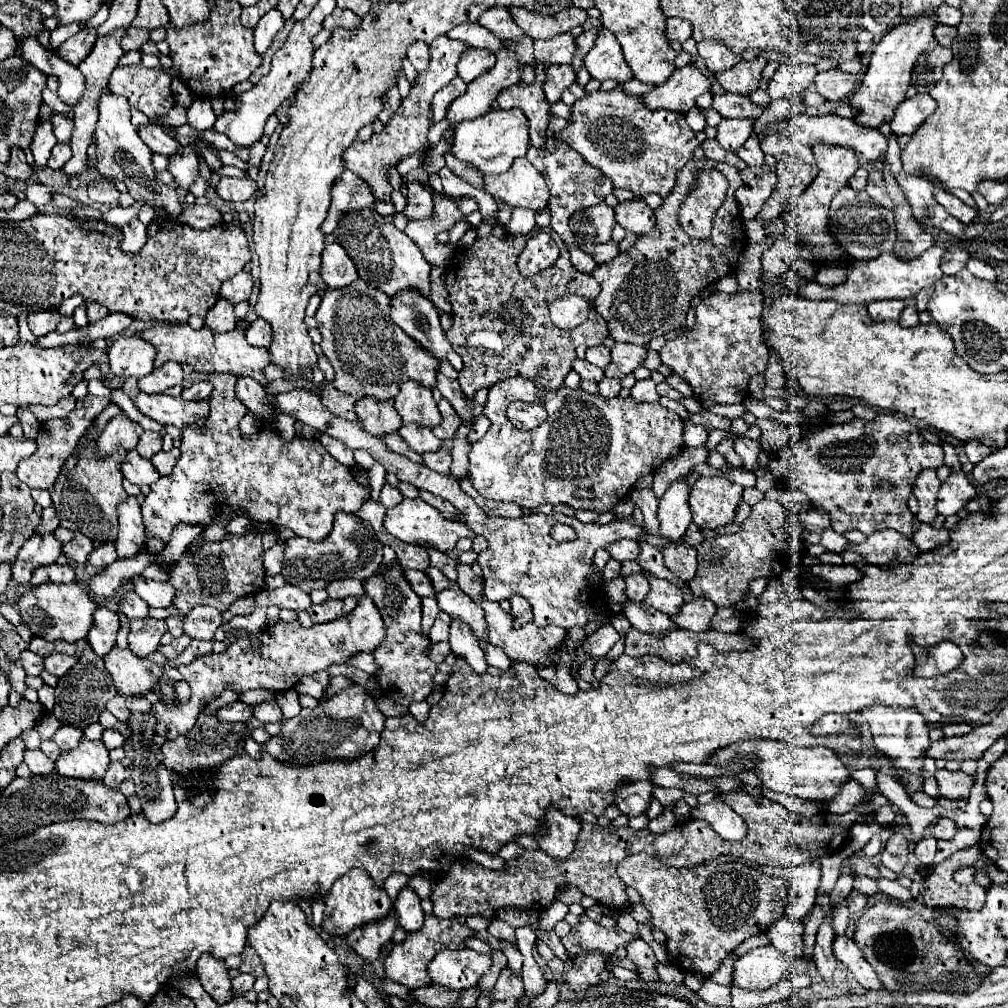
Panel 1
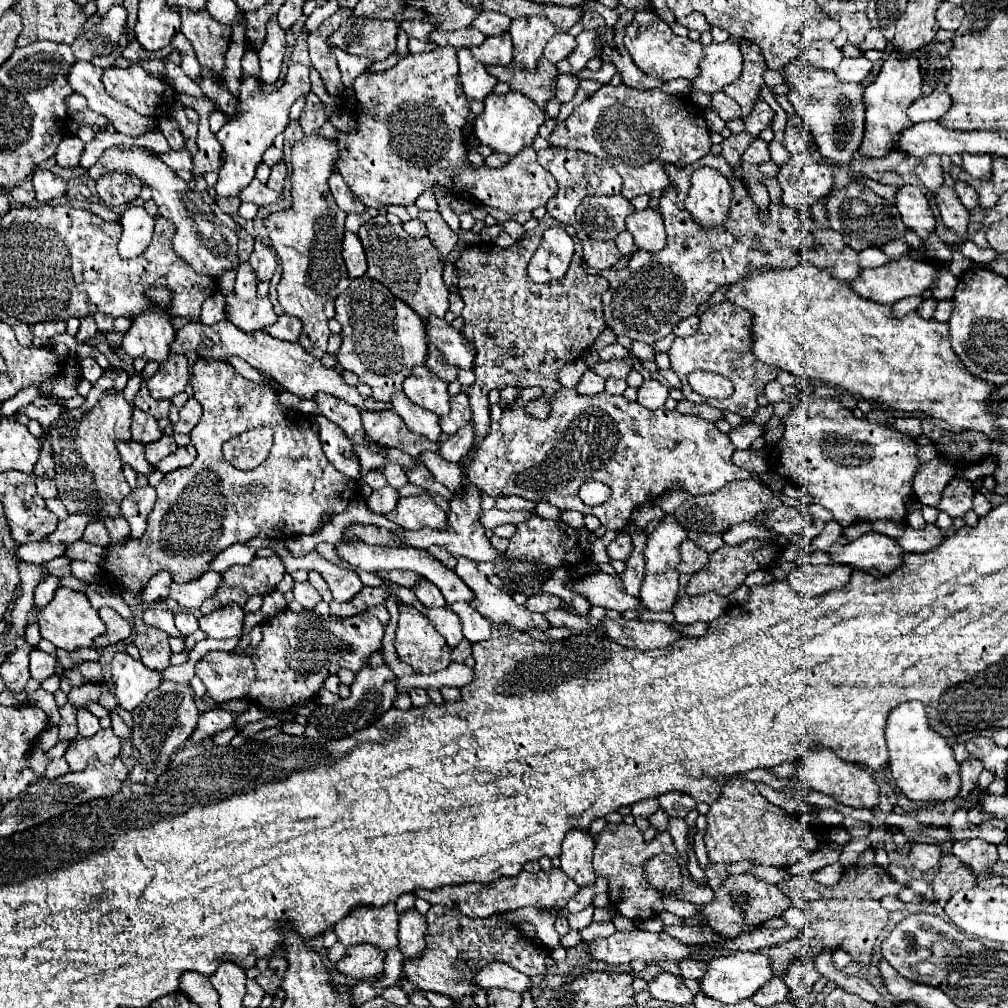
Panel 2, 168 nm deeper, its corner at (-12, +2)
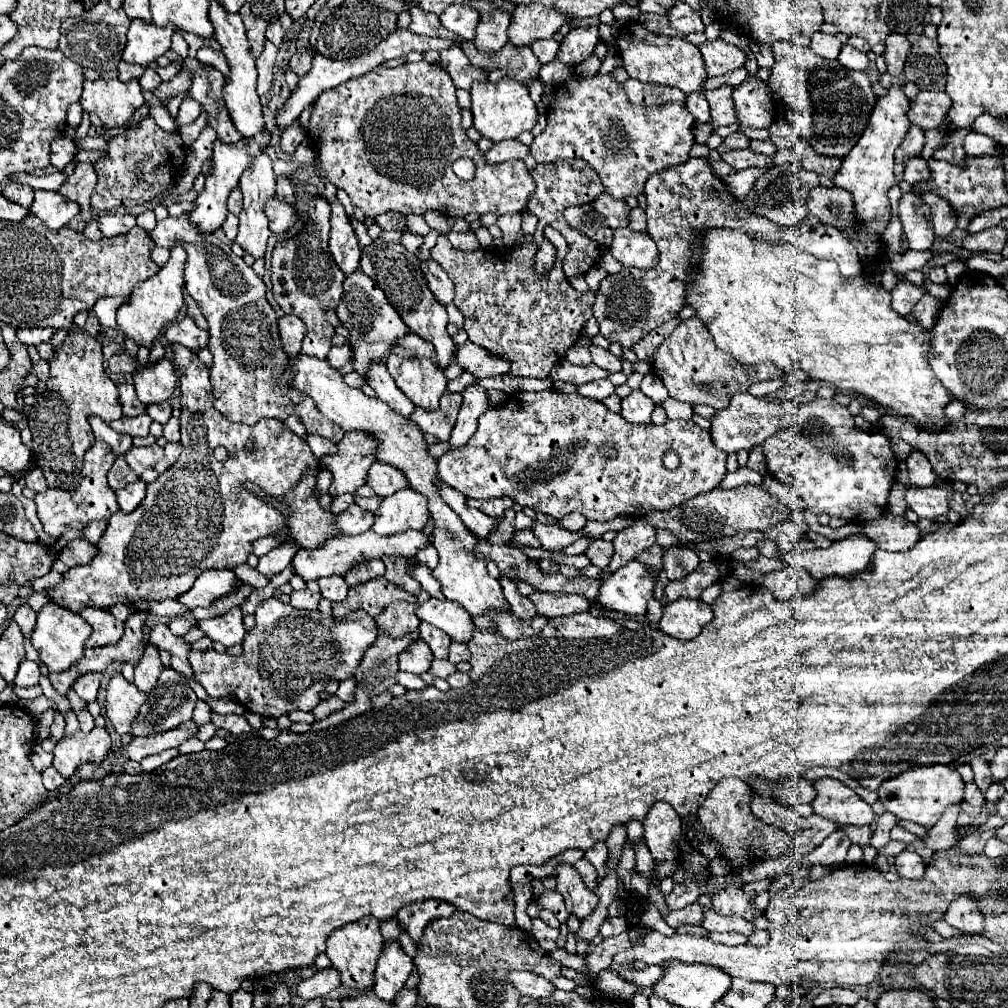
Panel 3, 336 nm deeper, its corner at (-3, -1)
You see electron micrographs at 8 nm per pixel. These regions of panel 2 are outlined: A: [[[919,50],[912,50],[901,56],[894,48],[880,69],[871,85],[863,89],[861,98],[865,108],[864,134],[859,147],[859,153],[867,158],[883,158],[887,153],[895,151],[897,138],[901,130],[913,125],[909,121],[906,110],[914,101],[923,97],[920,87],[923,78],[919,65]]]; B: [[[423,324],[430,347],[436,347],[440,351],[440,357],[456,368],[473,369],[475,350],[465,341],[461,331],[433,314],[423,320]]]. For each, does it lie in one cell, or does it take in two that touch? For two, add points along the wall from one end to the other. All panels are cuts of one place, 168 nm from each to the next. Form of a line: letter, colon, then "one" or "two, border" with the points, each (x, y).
A: one
B: one

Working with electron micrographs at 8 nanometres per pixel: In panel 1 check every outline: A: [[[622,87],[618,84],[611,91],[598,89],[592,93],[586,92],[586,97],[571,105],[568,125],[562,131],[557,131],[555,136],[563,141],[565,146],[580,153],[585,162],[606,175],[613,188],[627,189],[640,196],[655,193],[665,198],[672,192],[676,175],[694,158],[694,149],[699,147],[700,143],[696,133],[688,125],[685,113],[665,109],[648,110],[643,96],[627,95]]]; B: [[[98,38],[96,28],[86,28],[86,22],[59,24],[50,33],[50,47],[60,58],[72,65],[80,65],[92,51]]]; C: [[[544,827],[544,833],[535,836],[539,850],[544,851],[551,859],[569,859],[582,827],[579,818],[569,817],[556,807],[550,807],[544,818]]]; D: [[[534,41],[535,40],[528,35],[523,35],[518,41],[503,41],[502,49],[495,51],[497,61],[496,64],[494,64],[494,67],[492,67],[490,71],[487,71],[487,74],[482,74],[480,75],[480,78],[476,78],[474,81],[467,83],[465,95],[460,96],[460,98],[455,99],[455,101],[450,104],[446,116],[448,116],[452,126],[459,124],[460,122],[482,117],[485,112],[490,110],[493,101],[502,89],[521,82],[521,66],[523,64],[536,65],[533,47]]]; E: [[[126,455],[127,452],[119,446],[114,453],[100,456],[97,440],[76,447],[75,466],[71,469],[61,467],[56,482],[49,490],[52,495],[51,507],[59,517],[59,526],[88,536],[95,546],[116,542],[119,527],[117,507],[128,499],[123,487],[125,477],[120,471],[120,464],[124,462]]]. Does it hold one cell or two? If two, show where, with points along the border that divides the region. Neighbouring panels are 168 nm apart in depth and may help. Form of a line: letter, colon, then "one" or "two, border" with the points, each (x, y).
A: one
B: two, border (85, 28), (83, 27), (78, 32), (65, 38), (56, 50)
C: one
D: one
E: one

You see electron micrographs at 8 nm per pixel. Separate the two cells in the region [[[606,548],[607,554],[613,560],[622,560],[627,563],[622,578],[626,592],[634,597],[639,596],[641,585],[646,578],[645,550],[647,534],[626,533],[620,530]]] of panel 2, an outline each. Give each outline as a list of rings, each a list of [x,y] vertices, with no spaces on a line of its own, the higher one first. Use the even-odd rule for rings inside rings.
[[[620,530],[615,538],[616,539],[613,539],[606,548],[607,554],[612,560],[628,560],[634,549],[631,535]]]
[[[630,533],[634,549],[632,555],[628,560],[626,571],[620,578],[622,578],[623,585],[626,592],[634,597],[639,596],[641,585],[644,583],[646,578],[646,566],[645,566],[645,550],[647,544],[647,534],[642,533]]]

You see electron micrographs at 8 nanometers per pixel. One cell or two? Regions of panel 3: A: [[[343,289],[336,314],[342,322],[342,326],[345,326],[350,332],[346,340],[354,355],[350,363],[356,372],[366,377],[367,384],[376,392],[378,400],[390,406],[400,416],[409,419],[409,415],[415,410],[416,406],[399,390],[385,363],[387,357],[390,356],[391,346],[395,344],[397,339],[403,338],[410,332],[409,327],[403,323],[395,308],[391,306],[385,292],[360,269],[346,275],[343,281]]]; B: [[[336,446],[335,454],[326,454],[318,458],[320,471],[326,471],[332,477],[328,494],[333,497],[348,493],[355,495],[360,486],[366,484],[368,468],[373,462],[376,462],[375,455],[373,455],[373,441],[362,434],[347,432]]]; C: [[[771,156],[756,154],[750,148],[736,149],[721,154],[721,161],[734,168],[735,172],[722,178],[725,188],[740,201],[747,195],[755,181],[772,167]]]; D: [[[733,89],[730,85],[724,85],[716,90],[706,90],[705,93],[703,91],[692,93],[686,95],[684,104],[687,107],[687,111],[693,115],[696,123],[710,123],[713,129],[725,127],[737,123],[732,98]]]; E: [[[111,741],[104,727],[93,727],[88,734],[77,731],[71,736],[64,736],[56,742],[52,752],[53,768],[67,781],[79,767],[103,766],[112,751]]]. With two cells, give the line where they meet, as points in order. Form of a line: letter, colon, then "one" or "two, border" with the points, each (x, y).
A: two, border (384, 362), (380, 359), (373, 359), (366, 369), (366, 376)
B: one
C: two, border (765, 169), (752, 166), (735, 171)
D: two, border (705, 93), (708, 108), (710, 122)
E: one

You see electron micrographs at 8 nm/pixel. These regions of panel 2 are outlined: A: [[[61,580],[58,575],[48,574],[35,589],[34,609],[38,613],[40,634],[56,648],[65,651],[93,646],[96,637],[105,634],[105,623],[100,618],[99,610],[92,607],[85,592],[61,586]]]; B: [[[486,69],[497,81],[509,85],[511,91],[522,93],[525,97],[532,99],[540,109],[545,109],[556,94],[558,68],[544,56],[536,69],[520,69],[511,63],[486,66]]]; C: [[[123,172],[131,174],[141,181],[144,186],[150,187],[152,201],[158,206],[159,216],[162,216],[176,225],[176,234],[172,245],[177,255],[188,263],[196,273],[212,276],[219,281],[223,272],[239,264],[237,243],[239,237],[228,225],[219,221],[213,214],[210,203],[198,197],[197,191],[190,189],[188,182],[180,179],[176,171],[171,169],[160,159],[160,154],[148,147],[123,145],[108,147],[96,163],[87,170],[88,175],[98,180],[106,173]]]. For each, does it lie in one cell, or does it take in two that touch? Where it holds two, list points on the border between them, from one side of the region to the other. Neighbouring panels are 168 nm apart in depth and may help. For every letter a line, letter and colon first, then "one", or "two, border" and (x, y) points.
A: two, border (60, 585), (51, 599), (37, 610)
B: one
C: one

